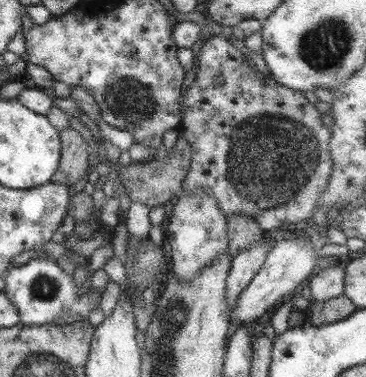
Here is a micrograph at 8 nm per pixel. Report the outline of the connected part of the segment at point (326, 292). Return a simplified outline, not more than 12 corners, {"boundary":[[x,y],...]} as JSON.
{"boundary":[[329,266],[308,280],[314,301],[343,295],[346,272]]}

